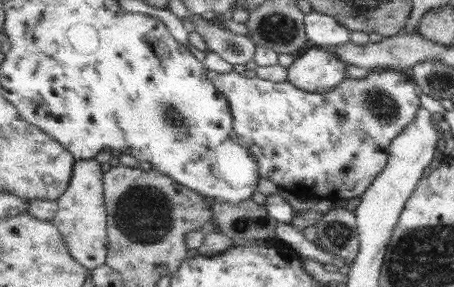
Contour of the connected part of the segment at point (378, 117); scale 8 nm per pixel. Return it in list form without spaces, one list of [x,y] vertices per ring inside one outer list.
[[[391,69],[369,70],[361,80],[347,78],[327,93],[305,92],[287,81],[247,78],[235,71],[223,74],[209,71],[208,78],[229,99],[235,132],[259,164],[260,175],[298,198],[313,197],[336,202],[360,197],[384,170],[392,140],[412,122],[419,108],[415,86],[405,78],[403,71]]]

